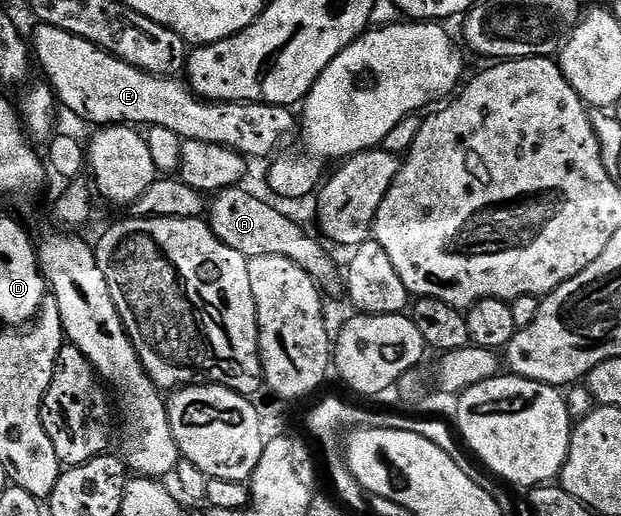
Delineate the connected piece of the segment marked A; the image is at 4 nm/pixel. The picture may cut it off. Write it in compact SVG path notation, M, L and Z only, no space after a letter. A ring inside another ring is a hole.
M241 189L221 191L211 200L206 211L206 222L218 238L230 249L242 253L247 260L254 257L277 255L288 257L294 265L298 265L312 275L317 281L328 279L335 273L336 267L332 264L327 253L319 241L312 235L307 235L305 228L284 217L277 210L272 209L263 201L250 197L249 193Z

